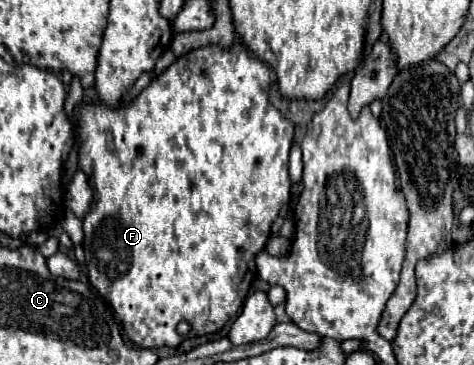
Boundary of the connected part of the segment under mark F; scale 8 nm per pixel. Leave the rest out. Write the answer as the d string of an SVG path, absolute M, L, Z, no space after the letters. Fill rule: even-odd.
M237 39L231 49L207 45L179 57L175 63L171 63L171 67L167 67L165 73L157 75L129 105L107 107L103 103L89 103L75 109L75 115L79 115L79 131L81 131L79 169L89 169L91 183L95 189L91 211L83 219L83 231L85 231L83 249L87 259L89 281L111 303L123 333L131 339L135 347L145 347L145 349L155 349L163 345L177 347L183 341L183 337L177 333L177 325L183 319L191 323L191 331L189 335L185 335L185 339L215 333L243 305L251 281L257 275L255 253L259 253L265 247L271 233L271 225L291 195L287 159L289 159L289 149L293 145L293 125L269 103L269 85L271 85L269 65L253 57L247 51L247 47Z

